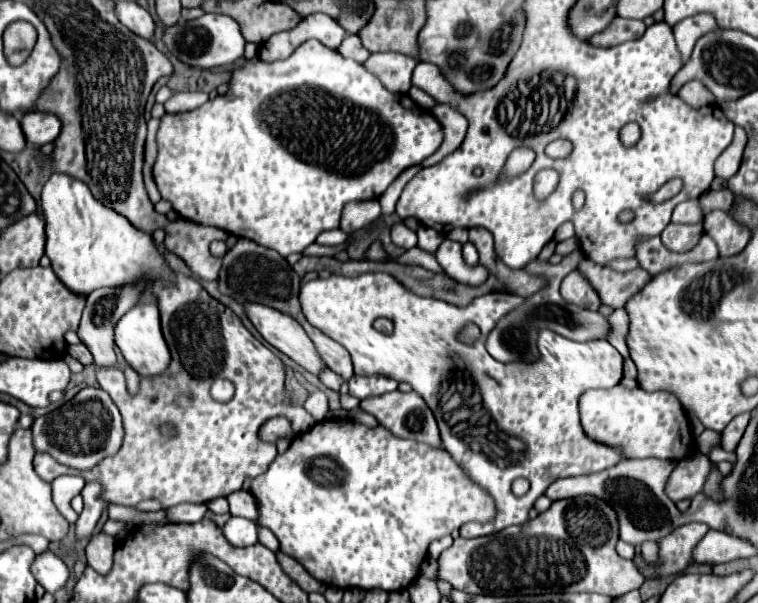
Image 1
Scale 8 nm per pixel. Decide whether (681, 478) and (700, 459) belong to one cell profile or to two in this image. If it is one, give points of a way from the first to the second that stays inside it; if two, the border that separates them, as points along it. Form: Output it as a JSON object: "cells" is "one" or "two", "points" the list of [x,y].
{"cells":"one","points":[[686,465]]}

